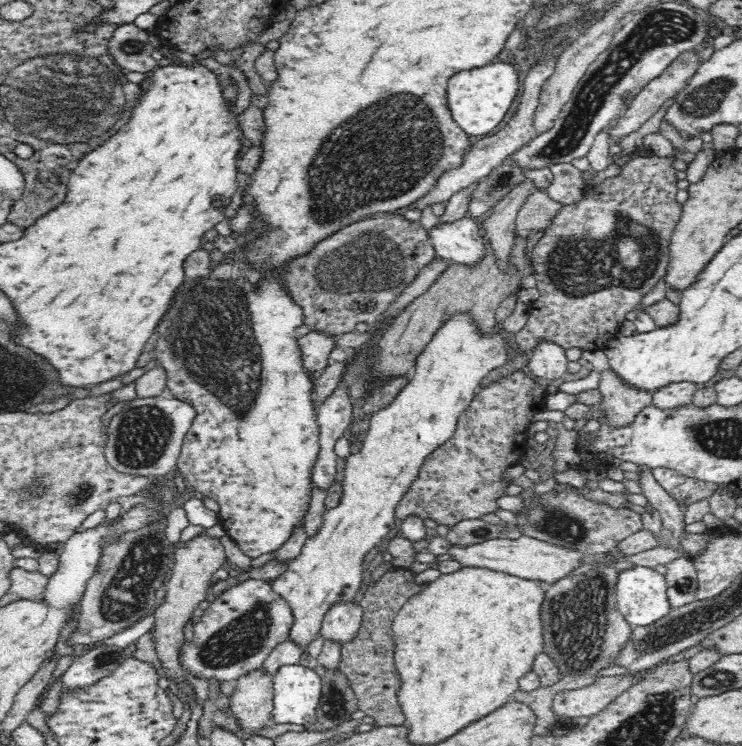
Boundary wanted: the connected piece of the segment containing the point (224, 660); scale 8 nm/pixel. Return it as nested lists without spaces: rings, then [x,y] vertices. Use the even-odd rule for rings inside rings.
[[[249,579],[214,596],[213,602],[200,609],[204,615],[195,620],[193,639],[184,640],[180,663],[187,674],[234,683],[261,668],[274,647],[289,640],[294,615],[286,601],[274,593],[270,582],[262,580]]]

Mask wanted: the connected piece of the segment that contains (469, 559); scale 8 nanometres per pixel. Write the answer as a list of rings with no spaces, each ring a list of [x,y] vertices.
[[[521,535],[515,540],[502,536],[468,547],[458,547],[458,545],[450,543],[449,548],[448,554],[464,567],[489,569],[526,580],[546,582],[546,584],[551,585],[555,583],[563,584],[567,581],[568,574],[582,566],[587,556],[580,550],[569,550],[568,547],[555,546],[526,535]]]

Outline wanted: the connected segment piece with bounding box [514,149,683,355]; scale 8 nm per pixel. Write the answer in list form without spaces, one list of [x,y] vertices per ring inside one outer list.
[[[638,150],[632,153],[632,159],[623,166],[619,175],[587,186],[579,204],[564,206],[552,220],[532,251],[540,298],[528,305],[528,320],[514,336],[518,352],[532,353],[543,342],[542,338],[564,351],[571,348],[604,350],[618,334],[626,314],[636,310],[642,298],[666,276],[671,234],[683,214],[683,207],[675,200],[678,189],[673,160],[672,156],[658,157],[652,152]]]

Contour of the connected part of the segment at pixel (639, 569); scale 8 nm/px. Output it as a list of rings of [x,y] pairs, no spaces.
[[[635,565],[634,568],[619,573],[616,586],[618,611],[631,627],[650,626],[672,611],[673,607],[670,605],[666,590],[668,586],[665,576],[652,568]]]

